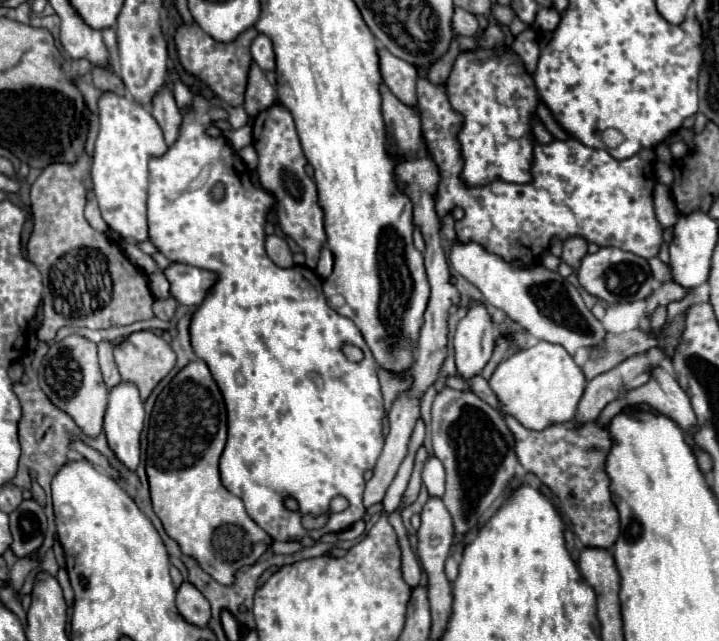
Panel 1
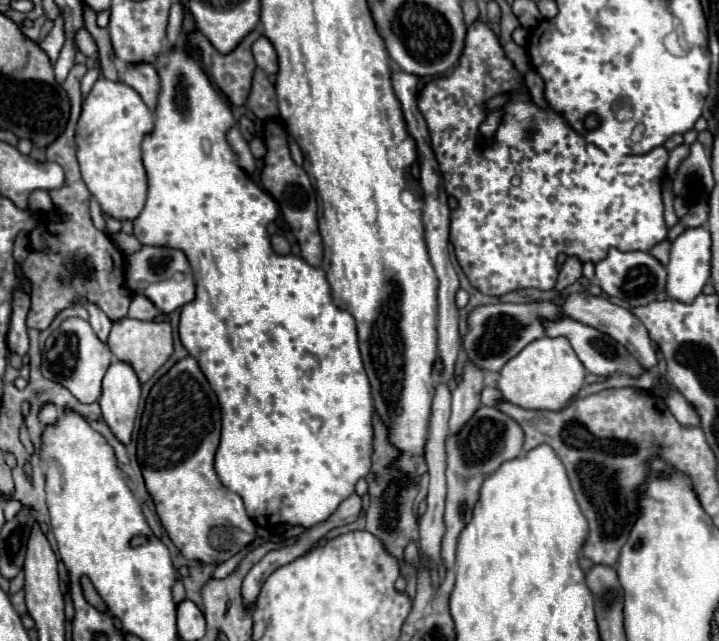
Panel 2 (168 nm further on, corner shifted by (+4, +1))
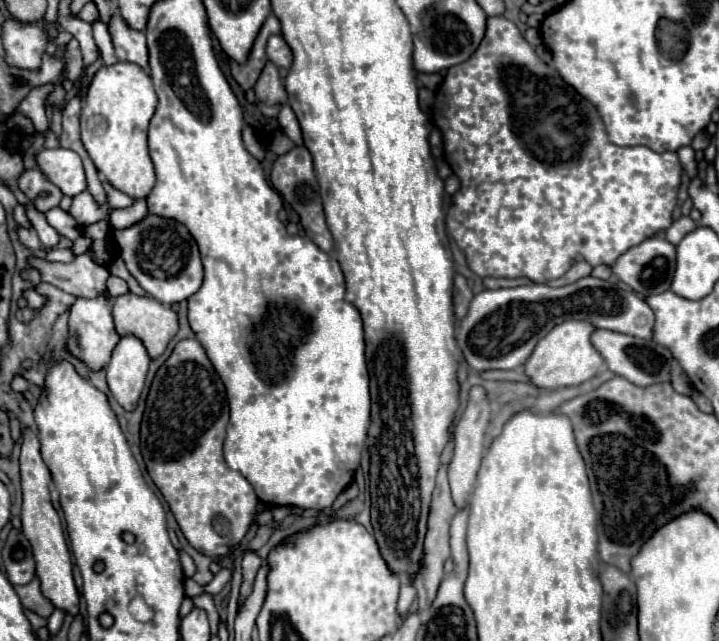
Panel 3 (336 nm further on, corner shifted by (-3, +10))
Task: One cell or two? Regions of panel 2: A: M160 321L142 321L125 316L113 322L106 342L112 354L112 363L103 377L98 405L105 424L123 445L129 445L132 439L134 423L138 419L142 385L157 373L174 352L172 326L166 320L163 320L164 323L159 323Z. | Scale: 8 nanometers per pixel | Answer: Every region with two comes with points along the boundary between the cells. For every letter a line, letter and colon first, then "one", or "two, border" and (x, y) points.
A: two, border (112, 360), (116, 359), (126, 362), (134, 371), (141, 385)

